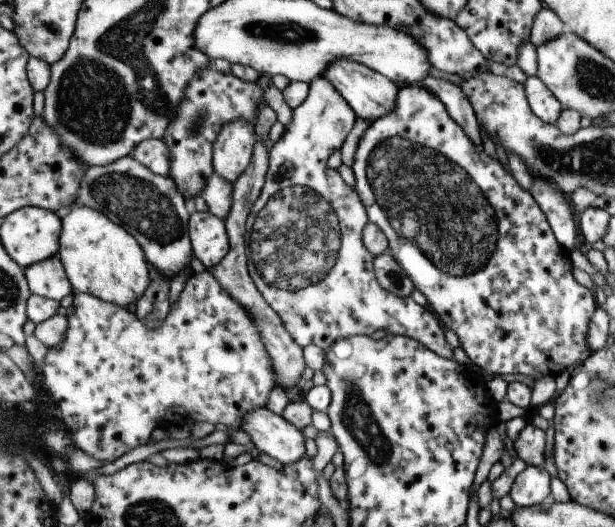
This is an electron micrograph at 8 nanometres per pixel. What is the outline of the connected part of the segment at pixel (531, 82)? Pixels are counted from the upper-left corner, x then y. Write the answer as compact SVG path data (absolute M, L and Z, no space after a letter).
M535 76L528 77L523 86L530 104L530 111L541 122L549 125L555 124L555 121L560 117L562 108L550 90Z

